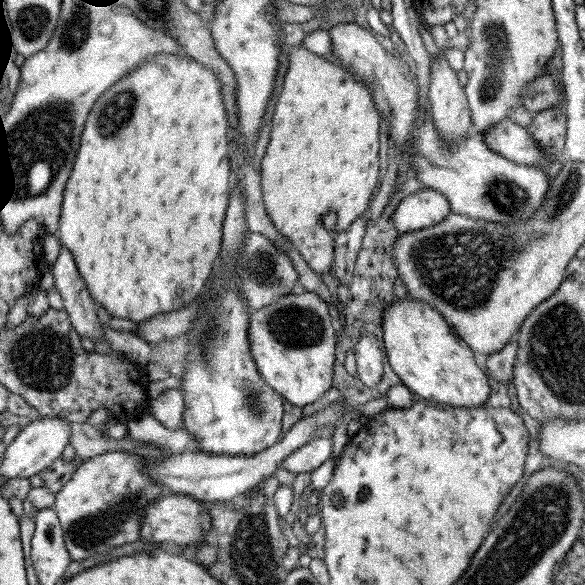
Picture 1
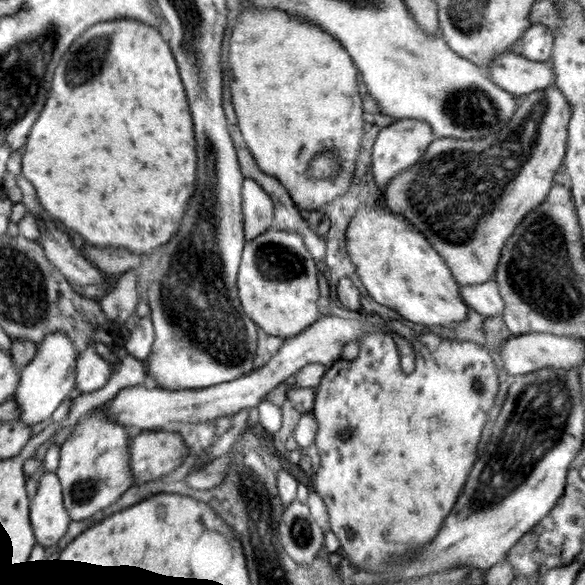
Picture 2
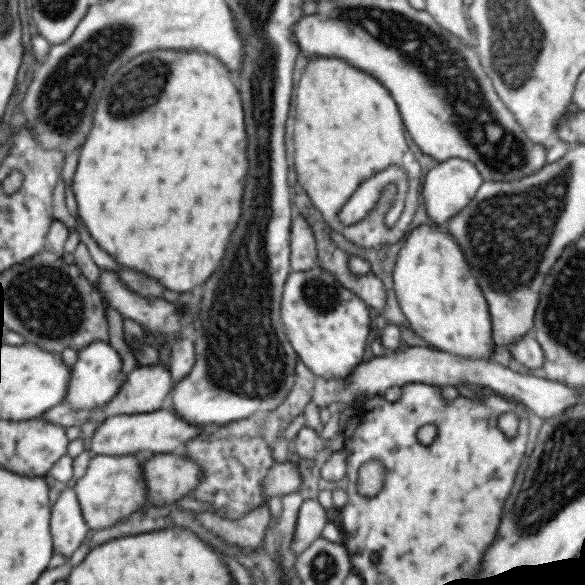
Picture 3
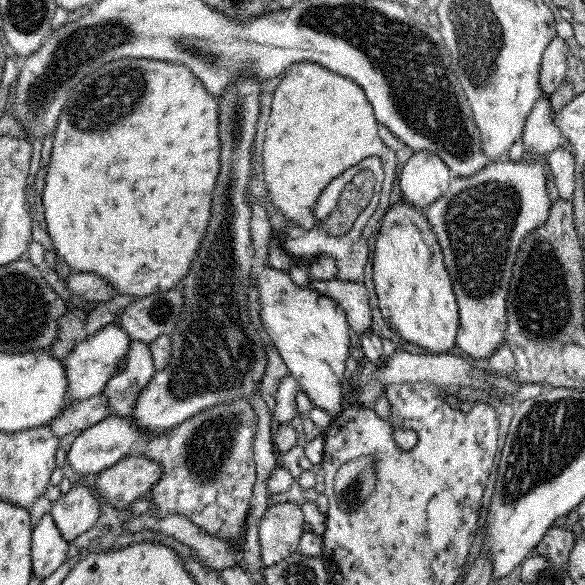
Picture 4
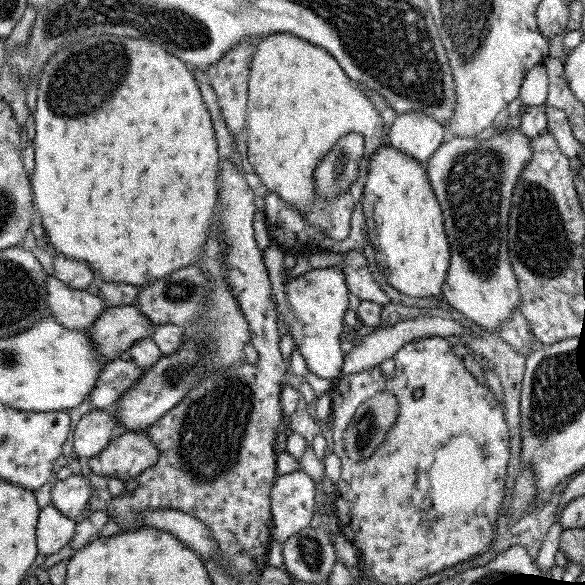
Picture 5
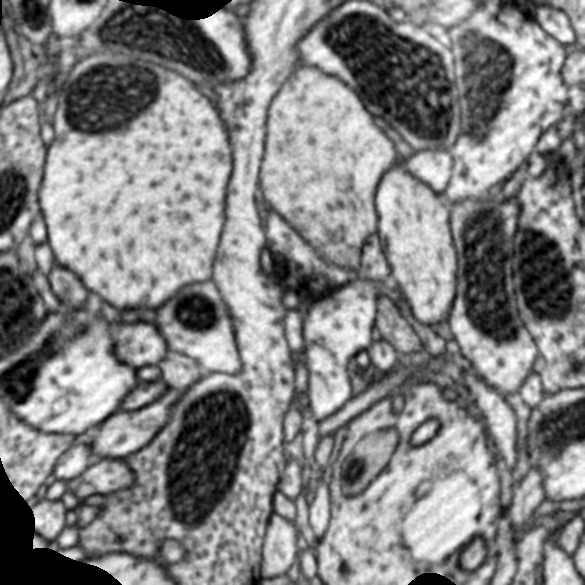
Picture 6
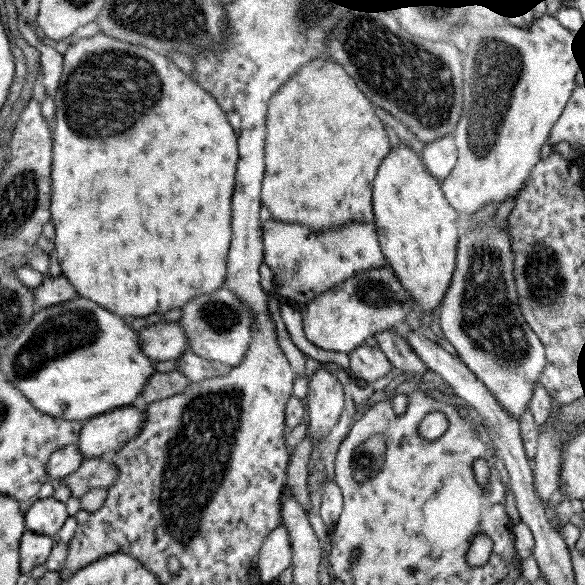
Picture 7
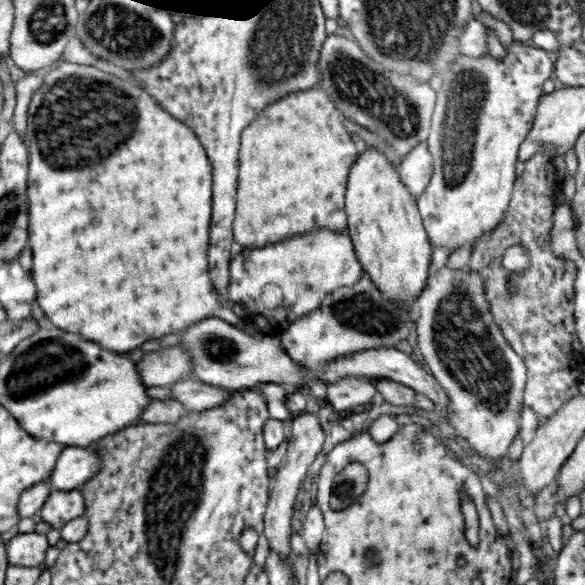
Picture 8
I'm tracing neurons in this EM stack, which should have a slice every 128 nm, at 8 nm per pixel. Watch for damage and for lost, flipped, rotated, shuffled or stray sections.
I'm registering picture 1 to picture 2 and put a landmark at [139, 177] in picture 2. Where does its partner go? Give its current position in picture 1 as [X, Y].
[166, 246]

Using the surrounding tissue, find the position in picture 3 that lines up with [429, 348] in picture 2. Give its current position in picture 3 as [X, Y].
[462, 391]

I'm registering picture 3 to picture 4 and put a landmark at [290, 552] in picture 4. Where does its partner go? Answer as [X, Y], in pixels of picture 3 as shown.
[313, 548]

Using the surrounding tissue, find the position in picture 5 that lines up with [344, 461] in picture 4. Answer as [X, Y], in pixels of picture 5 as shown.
[345, 419]

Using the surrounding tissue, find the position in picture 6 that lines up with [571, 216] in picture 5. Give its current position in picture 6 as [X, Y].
[575, 266]

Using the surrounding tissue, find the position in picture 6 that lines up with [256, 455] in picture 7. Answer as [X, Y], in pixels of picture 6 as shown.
[258, 457]

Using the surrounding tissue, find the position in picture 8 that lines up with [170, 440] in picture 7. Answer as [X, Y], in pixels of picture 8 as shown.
[150, 470]

